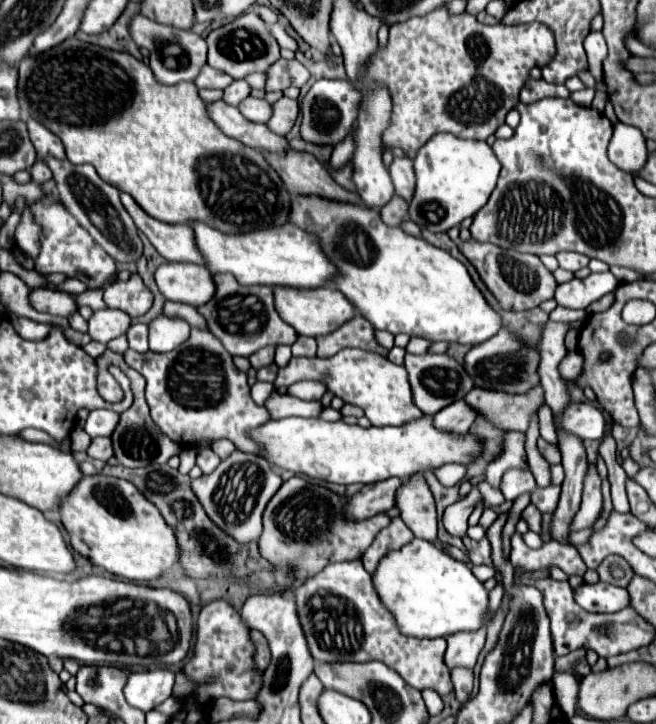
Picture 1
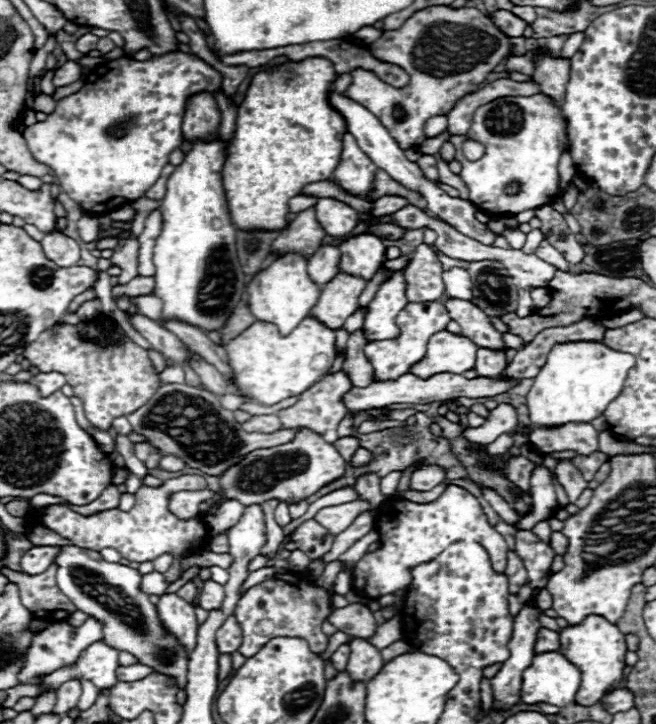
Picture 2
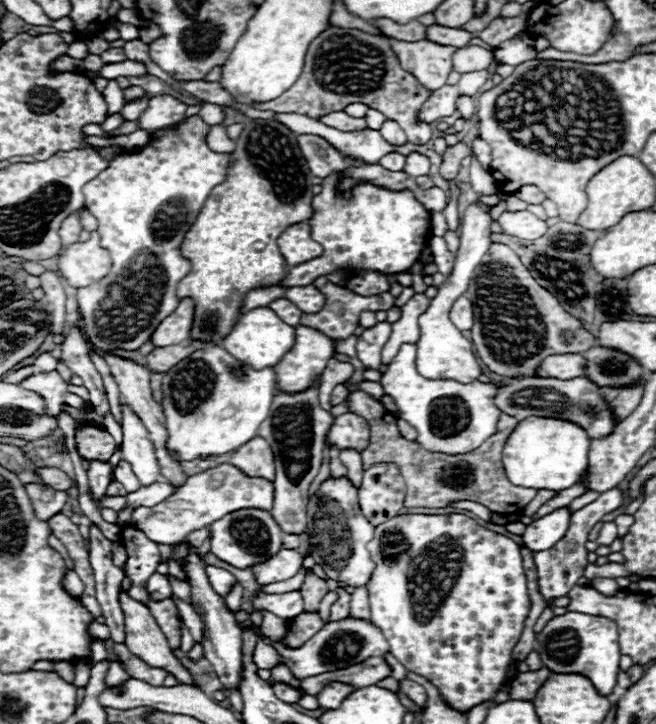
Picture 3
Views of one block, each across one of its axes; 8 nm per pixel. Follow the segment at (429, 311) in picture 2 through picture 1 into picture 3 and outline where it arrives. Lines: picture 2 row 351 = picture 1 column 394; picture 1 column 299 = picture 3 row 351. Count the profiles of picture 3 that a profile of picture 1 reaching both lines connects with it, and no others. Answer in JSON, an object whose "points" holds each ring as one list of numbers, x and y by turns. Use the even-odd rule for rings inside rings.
{"points":[[378,322,374,328,368,328,362,332,362,336,358,338,356,350,358,350,358,360,362,362,364,368,368,370,380,370,382,360,380,360,380,352,384,348,384,344,390,338,390,322]]}

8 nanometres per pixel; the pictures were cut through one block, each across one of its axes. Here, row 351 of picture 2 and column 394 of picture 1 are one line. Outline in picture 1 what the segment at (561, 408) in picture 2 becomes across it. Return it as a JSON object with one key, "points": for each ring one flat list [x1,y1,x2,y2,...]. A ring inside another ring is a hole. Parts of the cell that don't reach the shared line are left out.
{"points":[[414,538,408,546,388,552,372,580,386,608,394,614,400,632,408,636,448,638,456,632,476,632,494,620,488,590,472,574,470,566,422,538]]}

